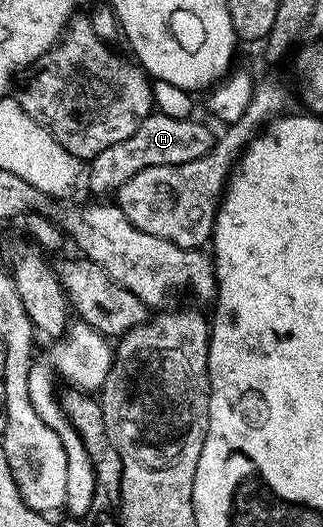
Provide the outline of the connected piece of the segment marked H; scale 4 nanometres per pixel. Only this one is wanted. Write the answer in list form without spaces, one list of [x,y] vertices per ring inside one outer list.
[[[160,113],[148,115],[143,125],[139,125],[139,129],[135,129],[135,133],[127,137],[127,141],[107,145],[107,149],[103,149],[103,153],[99,153],[88,164],[89,187],[97,194],[94,196],[105,197],[108,191],[109,194],[116,192],[118,187],[131,181],[131,177],[135,177],[135,173],[143,169],[190,163],[203,157],[213,148],[214,142],[215,135],[193,119],[180,119],[177,115],[160,115]]]

